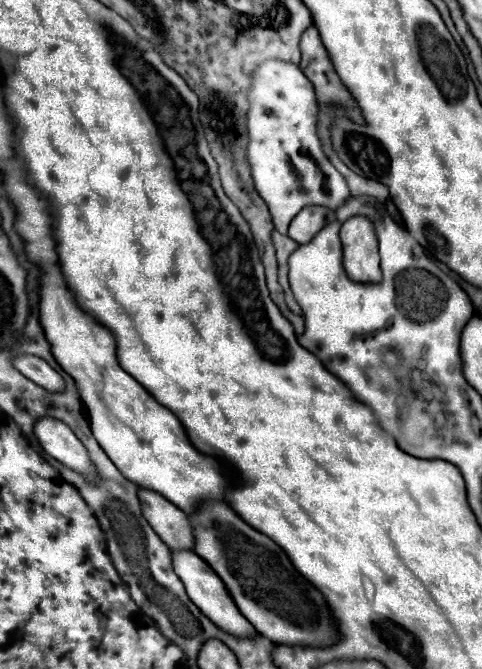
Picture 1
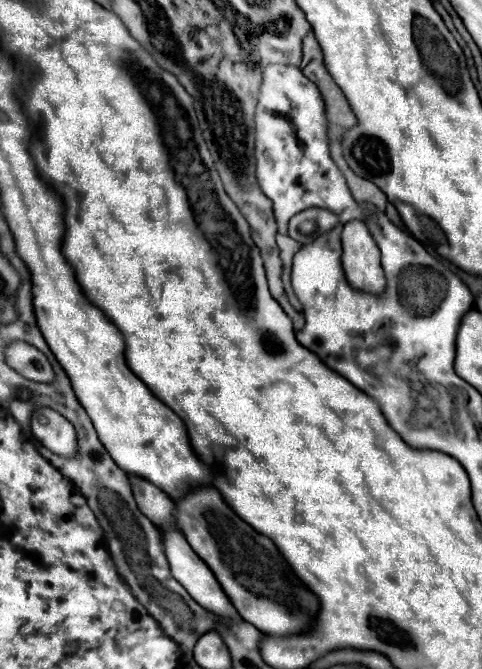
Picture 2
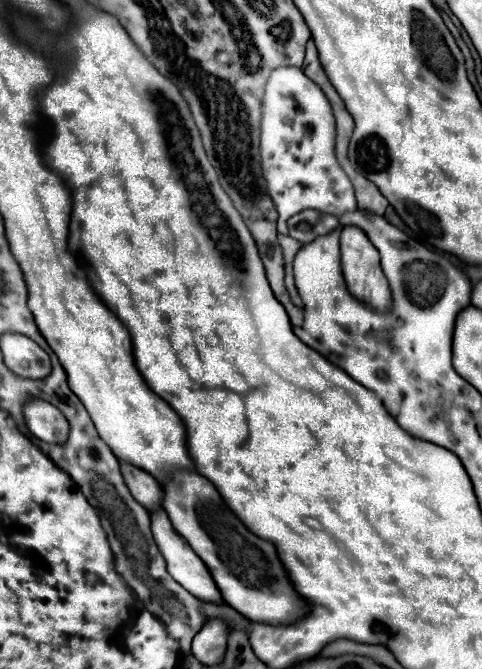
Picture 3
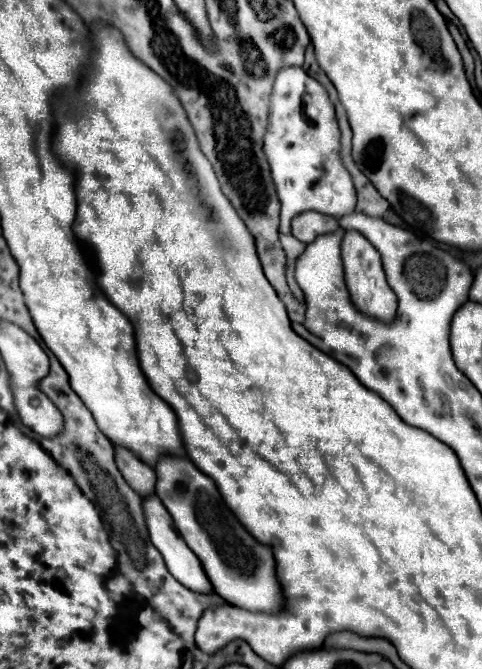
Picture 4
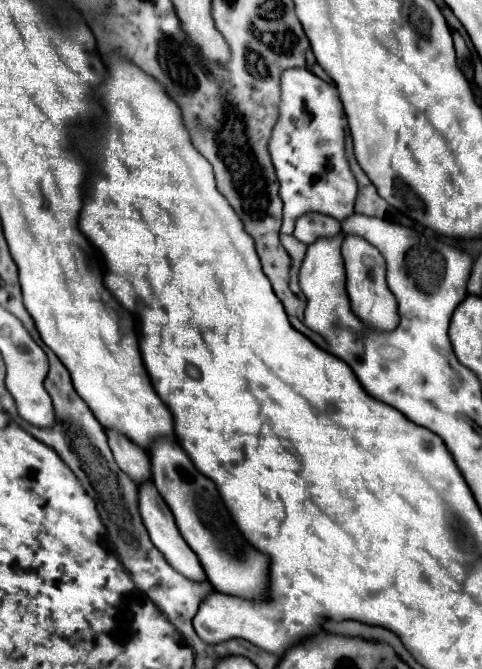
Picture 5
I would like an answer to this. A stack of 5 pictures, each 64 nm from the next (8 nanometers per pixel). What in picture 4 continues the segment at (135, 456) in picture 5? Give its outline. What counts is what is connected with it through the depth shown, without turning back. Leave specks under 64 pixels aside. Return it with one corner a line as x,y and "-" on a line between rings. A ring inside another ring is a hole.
114,446
116,452
116,464
124,476
124,480
130,484
130,488
140,496
148,498
156,492
156,472
152,468
146,468
144,462
136,460
126,448

